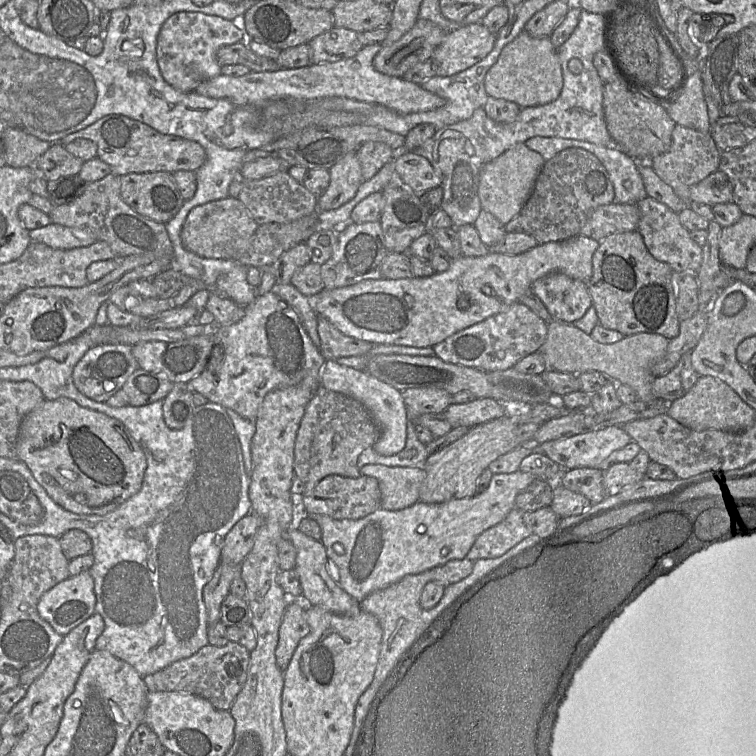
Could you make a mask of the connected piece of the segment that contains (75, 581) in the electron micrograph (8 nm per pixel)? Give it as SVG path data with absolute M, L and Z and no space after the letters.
M83 571L46 591L37 610L58 634L64 636L95 614L95 604L94 580L89 571Z

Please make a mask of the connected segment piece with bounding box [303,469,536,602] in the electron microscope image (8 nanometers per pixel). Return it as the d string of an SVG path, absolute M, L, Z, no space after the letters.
M520 469L513 473L493 474L488 487L484 491L479 492L472 497L461 498L461 499L451 499L449 501L439 503L439 504L428 504L419 500L417 503L413 504L412 506L407 507L403 510L397 510L397 511L386 510L381 507L375 512L367 515L366 517L357 519L357 520L351 520L351 519L338 520L323 514L308 514L304 512L304 510L303 510L303 515L312 518L321 527L322 537L320 541L323 543L323 545L326 548L329 573L346 592L348 592L352 597L354 597L355 599L361 602L363 599L365 599L368 595L370 595L374 591L387 588L390 585L401 580L406 575L418 574L426 570L432 569L434 567L444 565L450 560L465 558L468 552L470 551L473 543L477 539L477 537L485 530L503 521L506 518L506 516L515 508L516 496L520 492L525 490L535 479L536 477L534 475L523 472Z

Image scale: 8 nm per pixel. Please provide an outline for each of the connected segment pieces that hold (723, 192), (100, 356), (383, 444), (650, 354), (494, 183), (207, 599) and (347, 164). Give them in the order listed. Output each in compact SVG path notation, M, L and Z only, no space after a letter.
M716 171L691 186L689 200L709 206L733 202L733 186L727 175Z
M105 344L91 347L75 365L72 373L75 387L96 402L106 402L124 385L128 377L139 368L132 354L132 345Z
M326 360L323 364L320 371L320 385L325 389L348 395L365 406L379 428L379 437L372 446L377 453L393 456L403 450L407 438L408 416L401 391L366 371L344 366L336 360Z
M553 320L547 324L546 340L539 352L543 356L546 370L579 375L588 371L604 374L616 384L630 386L637 395L637 401L651 402L655 398L652 384L655 379L651 372L653 364L662 359L667 351L669 339L656 333L637 333L613 344L602 344L594 340L573 324Z
M525 143L514 145L486 163L481 169L478 187L481 209L494 215L505 226L529 199L544 164L544 158L528 148Z
M219 563L212 579L203 588L203 599L207 609L208 625L220 622L221 604L230 594L230 585L239 574L240 565Z
M356 152L346 154L329 169L329 173L329 186L317 198L317 210L319 212L336 209L350 201L364 182Z

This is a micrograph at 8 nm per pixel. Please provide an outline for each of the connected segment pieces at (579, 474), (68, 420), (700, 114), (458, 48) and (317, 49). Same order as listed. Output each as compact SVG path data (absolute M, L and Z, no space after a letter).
M576 468L564 473L561 485L587 497L592 505L600 504L608 495L603 485L604 471L594 468Z
M60 397L56 400L43 400L38 406L30 411L21 422L18 441L16 443L18 459L23 461L36 481L45 489L49 497L63 509L82 515L105 515L115 510L119 505L135 495L141 489L145 470L147 467L146 456L141 446L130 436L124 424L104 413L84 408L74 400Z
M701 70L689 76L680 96L673 103L666 105L666 111L677 125L702 133L710 133L711 123Z
M482 22L447 33L431 57L436 75L452 76L480 62L494 48L496 37Z
M333 27L309 43L312 49L312 63L336 62L355 56L363 47L359 32Z

